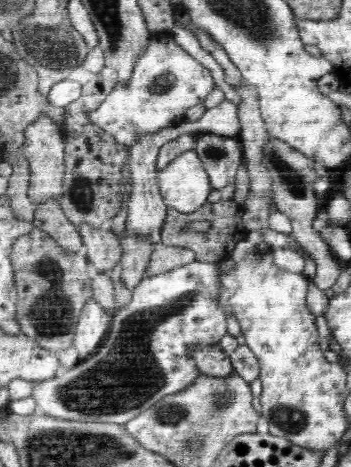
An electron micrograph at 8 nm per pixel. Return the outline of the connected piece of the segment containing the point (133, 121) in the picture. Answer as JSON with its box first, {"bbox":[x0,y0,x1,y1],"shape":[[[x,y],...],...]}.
{"bbox":[86,31,214,147],"shape":[[[170,31],[155,32],[150,35],[147,45],[135,59],[134,69],[131,70],[131,77],[127,79],[127,83],[116,84],[111,89],[110,95],[95,110],[86,114],[90,123],[106,131],[106,134],[116,139],[118,144],[130,147],[141,139],[181,124],[185,120],[186,111],[194,105],[204,103],[206,97],[214,91],[214,87],[210,71],[176,44]]]}

